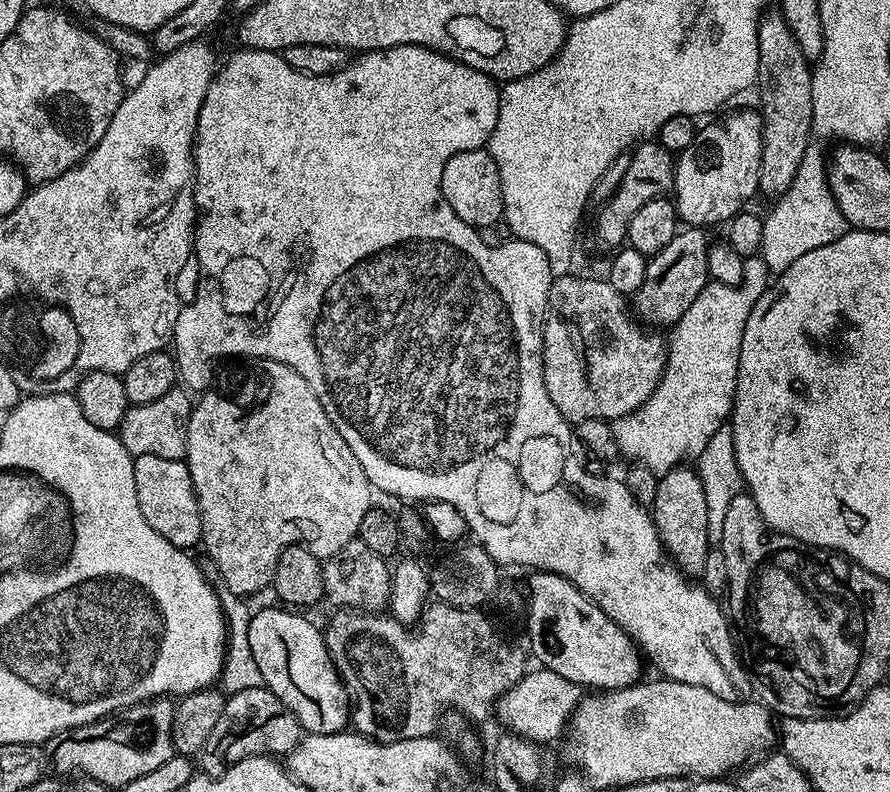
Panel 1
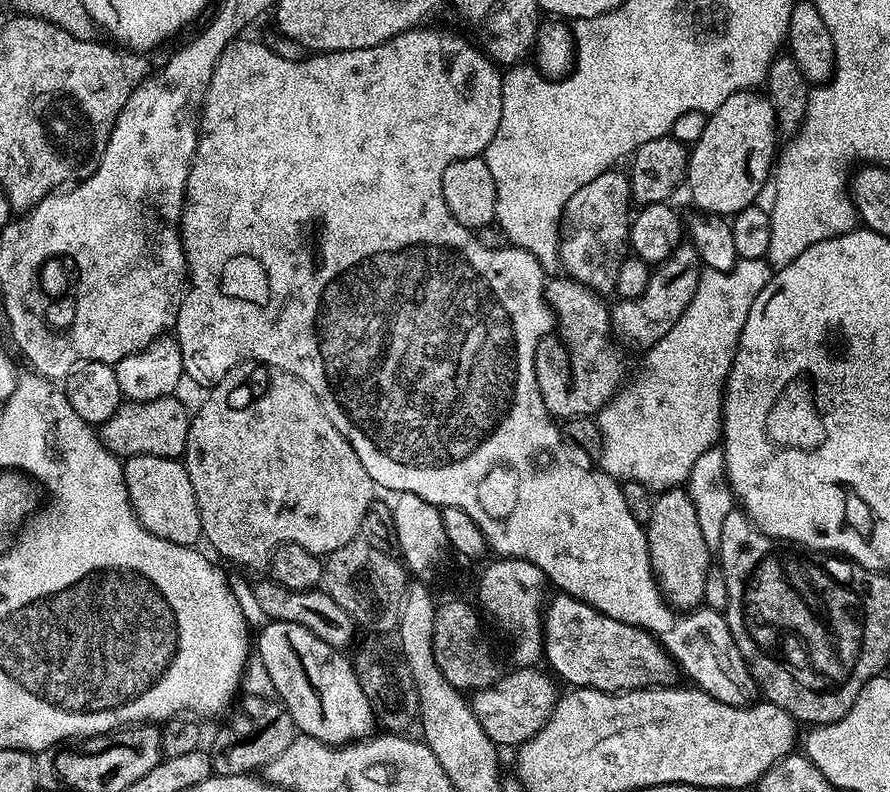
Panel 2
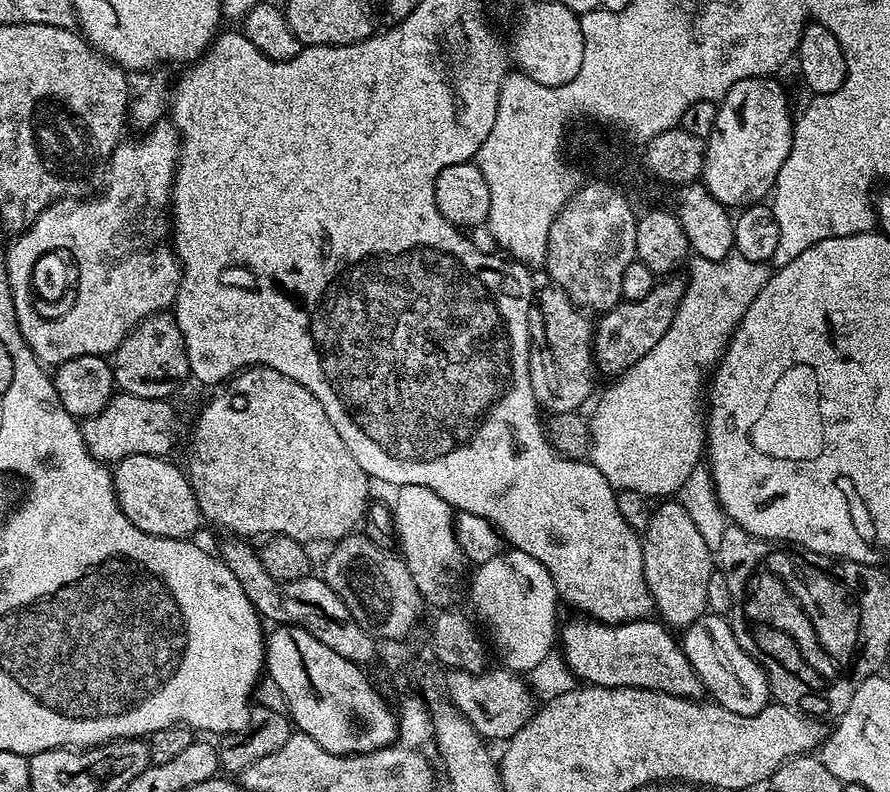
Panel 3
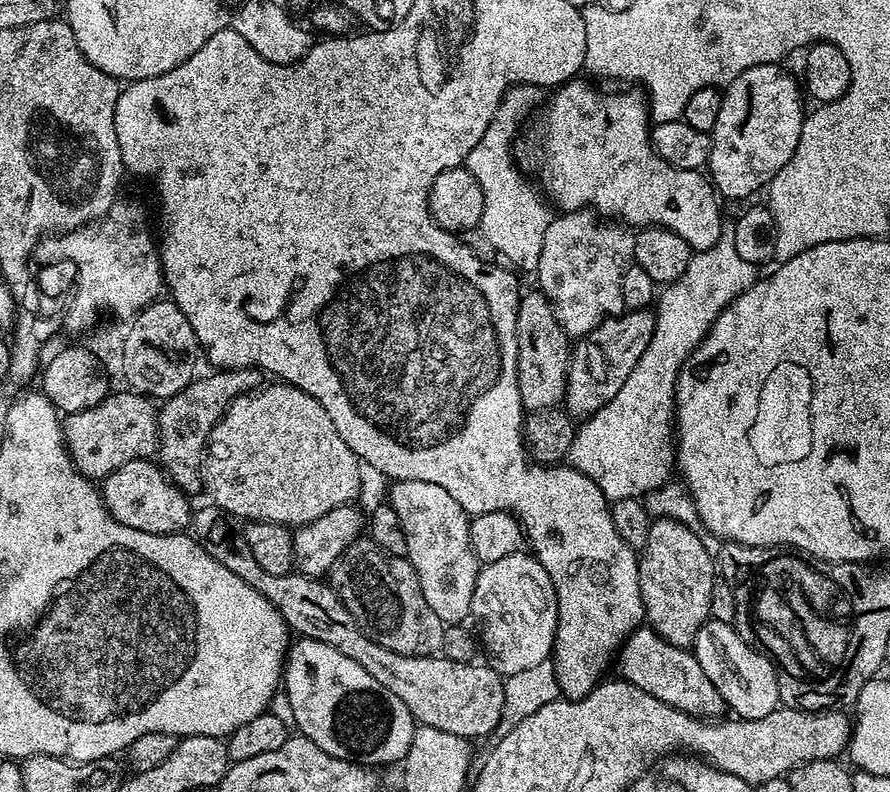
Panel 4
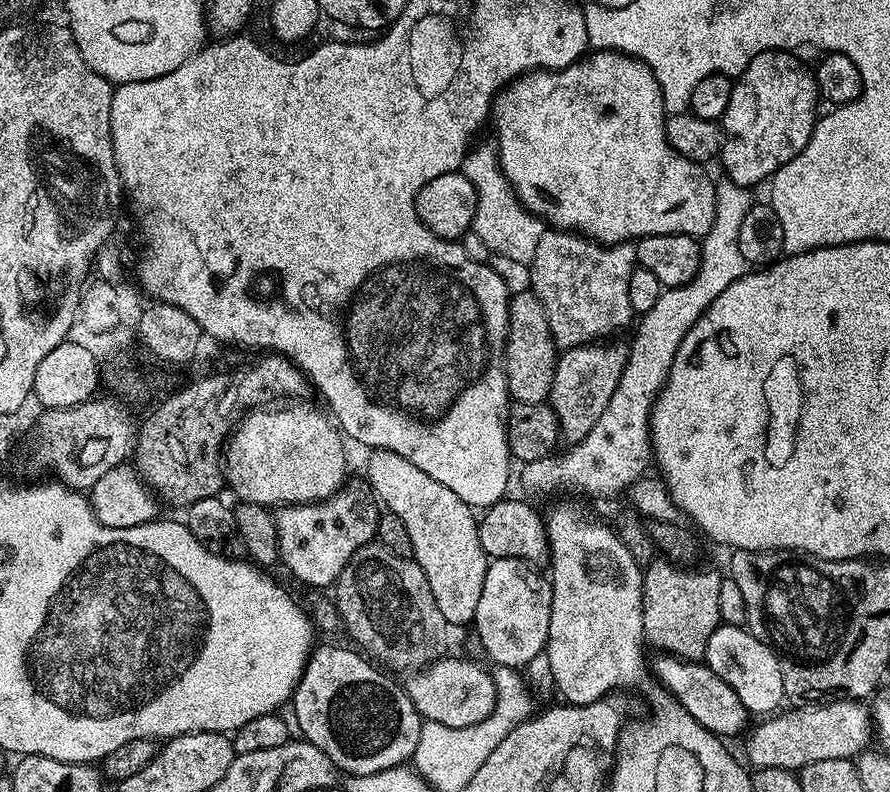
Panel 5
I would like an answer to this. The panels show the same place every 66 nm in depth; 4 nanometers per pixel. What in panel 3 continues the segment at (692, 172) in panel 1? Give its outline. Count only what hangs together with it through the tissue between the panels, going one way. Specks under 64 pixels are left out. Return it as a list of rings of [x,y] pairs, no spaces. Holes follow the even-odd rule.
[[[742,78],[716,105],[714,130],[704,146],[702,183],[706,191],[729,210],[761,203],[776,187],[778,170],[792,149],[794,112],[776,78]]]

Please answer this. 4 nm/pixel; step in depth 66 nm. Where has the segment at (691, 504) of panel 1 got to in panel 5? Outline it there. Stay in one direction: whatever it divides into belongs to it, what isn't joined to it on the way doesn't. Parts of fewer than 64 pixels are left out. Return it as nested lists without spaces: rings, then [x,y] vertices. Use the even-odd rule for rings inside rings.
[[[656,558],[643,569],[644,638],[661,653],[700,662],[705,659],[710,634],[722,623],[718,614],[722,576],[716,572],[691,572],[686,567],[667,558]]]

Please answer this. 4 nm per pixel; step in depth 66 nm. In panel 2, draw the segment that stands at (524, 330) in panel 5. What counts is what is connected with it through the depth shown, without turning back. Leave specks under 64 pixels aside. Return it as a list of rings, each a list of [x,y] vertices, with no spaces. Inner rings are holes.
[[[564,274],[545,283],[544,298],[552,309],[554,334],[546,340],[548,353],[546,348],[542,358],[536,361],[542,402],[546,402],[546,410],[556,418],[595,417],[616,395],[625,379],[621,349],[612,348],[614,329],[609,305],[604,305],[605,297],[601,293]]]

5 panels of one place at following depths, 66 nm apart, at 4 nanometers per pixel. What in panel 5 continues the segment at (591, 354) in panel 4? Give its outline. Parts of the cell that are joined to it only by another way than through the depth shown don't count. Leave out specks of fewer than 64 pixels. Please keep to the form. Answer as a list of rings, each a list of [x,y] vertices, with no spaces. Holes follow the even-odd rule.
[[[612,338],[607,342],[566,348],[559,353],[547,403],[560,421],[560,435],[565,445],[571,446],[586,438],[594,422],[598,422],[602,410],[606,410],[606,402],[610,402],[622,378],[622,370],[628,361],[628,349],[625,341],[623,344],[620,338]]]

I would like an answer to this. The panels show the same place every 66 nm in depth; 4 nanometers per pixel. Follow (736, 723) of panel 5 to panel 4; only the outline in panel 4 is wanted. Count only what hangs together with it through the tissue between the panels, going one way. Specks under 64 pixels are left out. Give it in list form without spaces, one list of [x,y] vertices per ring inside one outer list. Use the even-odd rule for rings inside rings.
[[[641,626],[620,645],[619,656],[619,679],[638,686],[638,690],[646,690],[646,694],[654,694],[658,702],[666,702],[671,708],[701,718],[725,715],[726,705],[722,694],[718,694],[718,686],[706,678],[706,670],[702,670],[695,651],[674,646],[653,628]]]

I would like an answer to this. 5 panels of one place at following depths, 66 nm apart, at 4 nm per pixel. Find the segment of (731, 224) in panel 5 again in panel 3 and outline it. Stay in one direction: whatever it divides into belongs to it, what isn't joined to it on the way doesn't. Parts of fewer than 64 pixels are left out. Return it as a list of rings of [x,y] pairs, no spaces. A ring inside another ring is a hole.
[[[729,254],[721,260],[707,260],[701,256],[687,265],[687,280],[680,305],[666,334],[634,366],[630,366],[611,381],[600,396],[588,425],[591,436],[590,463],[602,470],[602,478],[617,490],[634,490],[649,498],[672,498],[701,463],[706,450],[706,424],[702,419],[702,389],[710,373],[720,363],[728,339],[737,324],[750,310],[750,302],[758,298],[766,286],[770,268],[768,264],[746,262],[746,258]]]

